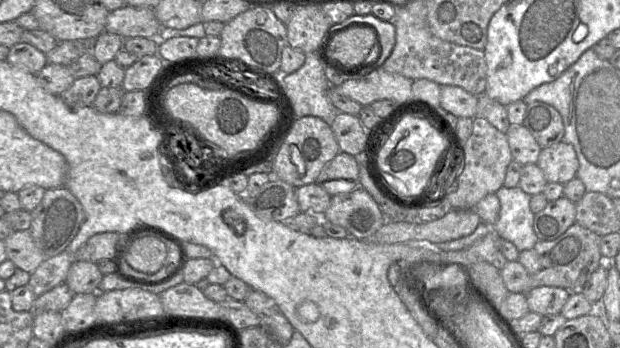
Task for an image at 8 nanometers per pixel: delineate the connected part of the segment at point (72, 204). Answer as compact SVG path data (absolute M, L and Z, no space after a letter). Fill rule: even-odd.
M66 187L47 189L41 203L31 212L29 232L44 257L50 258L64 252L68 248L76 237L83 221L83 207Z

